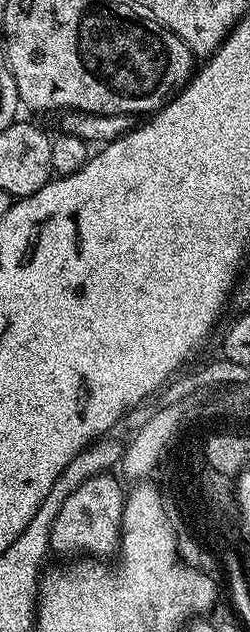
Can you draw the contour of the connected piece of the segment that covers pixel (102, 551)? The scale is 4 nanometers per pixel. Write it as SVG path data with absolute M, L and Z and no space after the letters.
M113 474L96 475L84 481L68 501L56 513L56 521L50 530L50 551L87 551L90 555L113 556L122 542L122 510L126 495L113 479Z

